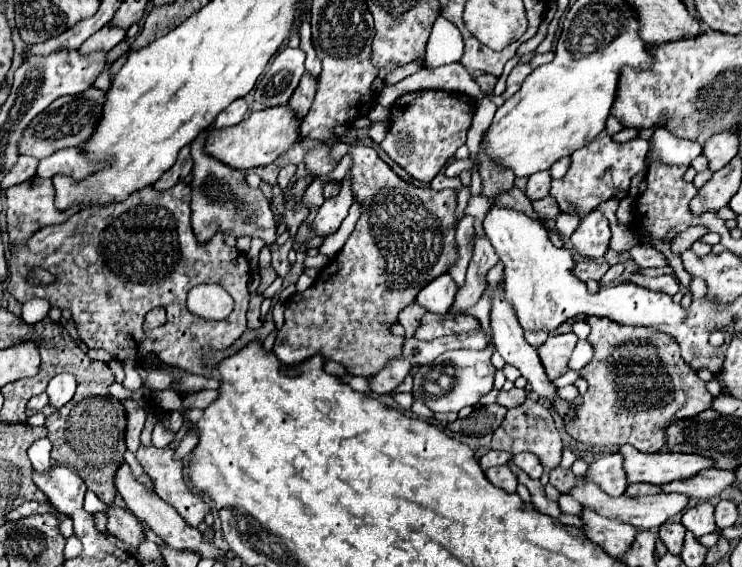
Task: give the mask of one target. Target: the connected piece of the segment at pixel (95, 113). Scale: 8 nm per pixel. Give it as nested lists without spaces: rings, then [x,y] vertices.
[[[89,88],[77,96],[57,98],[57,102],[51,102],[51,106],[45,112],[37,114],[37,118],[33,118],[33,122],[29,122],[29,126],[25,128],[25,132],[17,144],[19,154],[27,154],[27,156],[41,160],[61,148],[79,146],[81,142],[85,142],[85,138],[89,138],[89,134],[93,134],[93,126],[101,118],[103,104],[105,104],[105,92],[97,90],[97,88]]]

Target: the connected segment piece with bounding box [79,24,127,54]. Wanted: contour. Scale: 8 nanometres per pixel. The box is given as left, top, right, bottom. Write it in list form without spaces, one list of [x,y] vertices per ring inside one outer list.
[[[107,24],[103,26],[97,34],[93,34],[89,40],[83,42],[83,46],[79,48],[81,54],[89,54],[93,50],[111,50],[113,46],[117,46],[123,38],[125,38],[127,30],[121,28],[121,26],[113,26],[113,24]]]

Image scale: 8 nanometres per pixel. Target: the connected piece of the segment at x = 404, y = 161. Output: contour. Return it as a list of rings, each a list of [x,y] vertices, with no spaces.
[[[419,90],[403,94],[389,114],[389,130],[379,144],[385,154],[407,170],[415,180],[431,182],[445,162],[455,154],[455,150],[465,144],[467,130],[471,126],[477,102],[463,92],[447,90]]]

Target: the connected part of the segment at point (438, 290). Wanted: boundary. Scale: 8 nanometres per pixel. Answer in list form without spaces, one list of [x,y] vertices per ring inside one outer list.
[[[441,274],[433,282],[423,286],[415,300],[433,314],[445,314],[455,300],[455,292],[457,292],[457,286],[449,278],[449,274]]]

